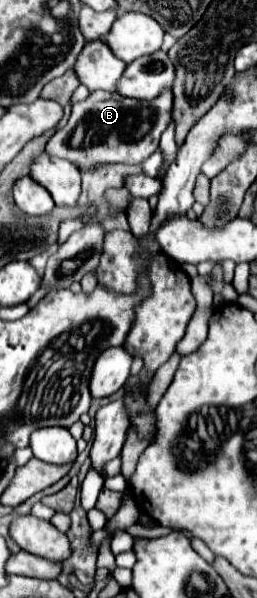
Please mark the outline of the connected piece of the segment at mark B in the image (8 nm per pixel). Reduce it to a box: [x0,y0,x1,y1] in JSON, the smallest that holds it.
[45,91,173,171]

